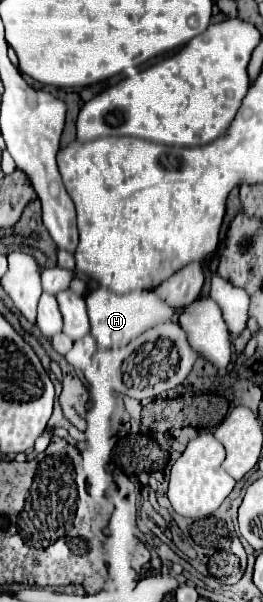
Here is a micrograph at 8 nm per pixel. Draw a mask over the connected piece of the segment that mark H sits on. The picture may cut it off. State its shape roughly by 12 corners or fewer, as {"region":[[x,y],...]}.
{"region":[[155,291],[87,295],[101,349],[127,345],[179,315]]}

